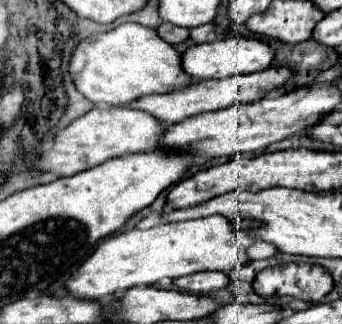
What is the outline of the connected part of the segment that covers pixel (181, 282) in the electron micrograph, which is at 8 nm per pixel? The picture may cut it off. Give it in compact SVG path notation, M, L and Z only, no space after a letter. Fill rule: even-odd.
M201 271L193 275L185 275L173 281L181 291L193 293L193 295L209 295L213 291L223 289L229 283L229 277L219 271Z

